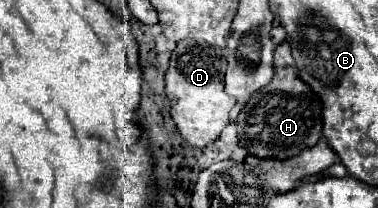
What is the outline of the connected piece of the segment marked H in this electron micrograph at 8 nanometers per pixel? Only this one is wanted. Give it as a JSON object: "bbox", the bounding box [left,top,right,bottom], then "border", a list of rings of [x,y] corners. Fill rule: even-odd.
{"bbox":[237,40,323,158],"border":[[[285,40],[275,50],[275,76],[271,86],[261,88],[237,118],[241,144],[247,146],[249,152],[255,156],[289,158],[291,154],[299,154],[301,150],[319,142],[323,134],[321,110],[321,98],[297,76],[297,66],[291,56],[291,44]]]}

